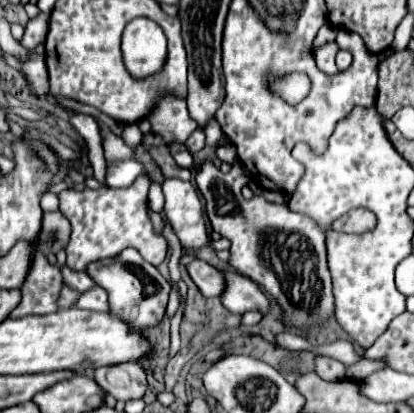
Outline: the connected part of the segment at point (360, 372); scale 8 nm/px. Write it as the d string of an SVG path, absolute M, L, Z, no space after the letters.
M361 359L355 365L347 367L347 375L343 377L343 381L355 381L355 379L363 381L371 373L375 373L379 369L385 369L385 367L387 367L387 363L383 359Z

